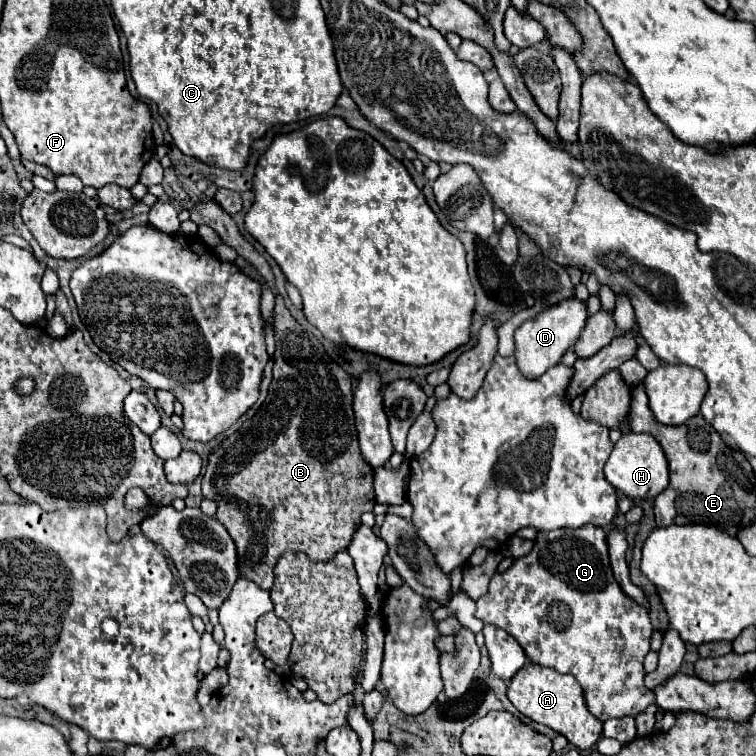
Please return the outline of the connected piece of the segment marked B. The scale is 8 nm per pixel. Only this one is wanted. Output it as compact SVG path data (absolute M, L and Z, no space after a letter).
M277 297L275 305L275 341L277 341L277 351L275 351L275 365L273 365L273 383L269 387L269 395L263 401L261 409L241 425L239 431L235 431L231 437L227 437L217 449L211 451L207 471L203 475L203 497L213 499L217 503L217 513L215 517L227 527L231 533L237 551L239 551L239 571L243 577L253 579L261 589L271 589L273 585L273 567L279 561L279 557L285 551L303 551L307 553L313 561L327 561L333 559L333 555L339 549L345 549L351 543L353 533L361 525L361 515L365 511L373 511L375 507L375 493L373 493L373 469L365 459L361 457L359 443L357 443L357 429L355 429L355 419L353 419L353 379L325 353L323 345L317 341L313 333L303 331L303 327L291 317L287 311L285 303L281 297Z

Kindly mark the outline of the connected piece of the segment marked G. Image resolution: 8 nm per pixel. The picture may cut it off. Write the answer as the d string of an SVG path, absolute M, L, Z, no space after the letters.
M601 527L541 531L533 549L515 559L505 573L495 573L487 595L477 601L477 619L507 631L519 641L531 663L551 667L557 673L571 673L583 687L585 703L599 721L613 717L635 717L655 703L651 689L643 685L643 657L649 653L651 621L647 609L629 599L617 585L607 551L607 533Z

